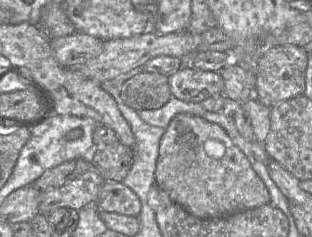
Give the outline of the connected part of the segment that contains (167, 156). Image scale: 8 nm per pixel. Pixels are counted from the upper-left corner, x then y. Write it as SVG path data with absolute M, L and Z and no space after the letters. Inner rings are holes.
M176 115L160 140L155 185L191 215L216 219L270 202L268 189L225 130L206 119Z

